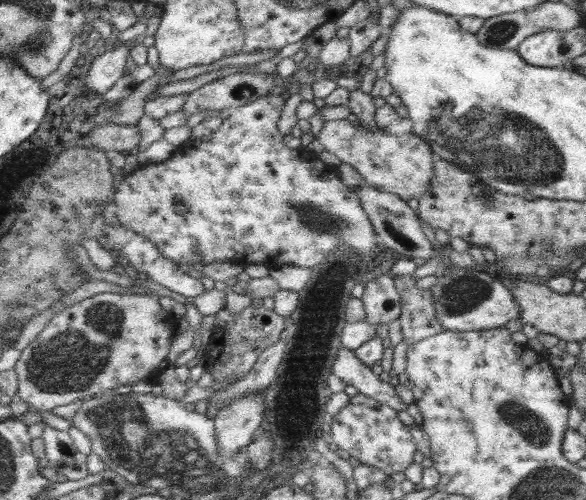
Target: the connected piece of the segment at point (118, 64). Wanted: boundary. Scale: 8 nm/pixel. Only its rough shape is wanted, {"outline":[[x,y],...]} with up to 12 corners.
{"outline":[[129,43],[107,48],[83,75],[103,95],[125,72]]}

